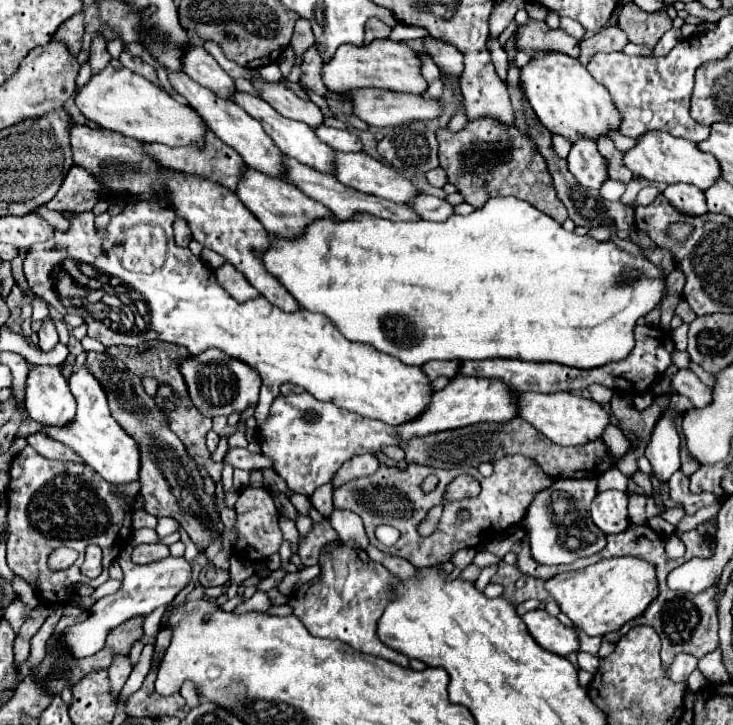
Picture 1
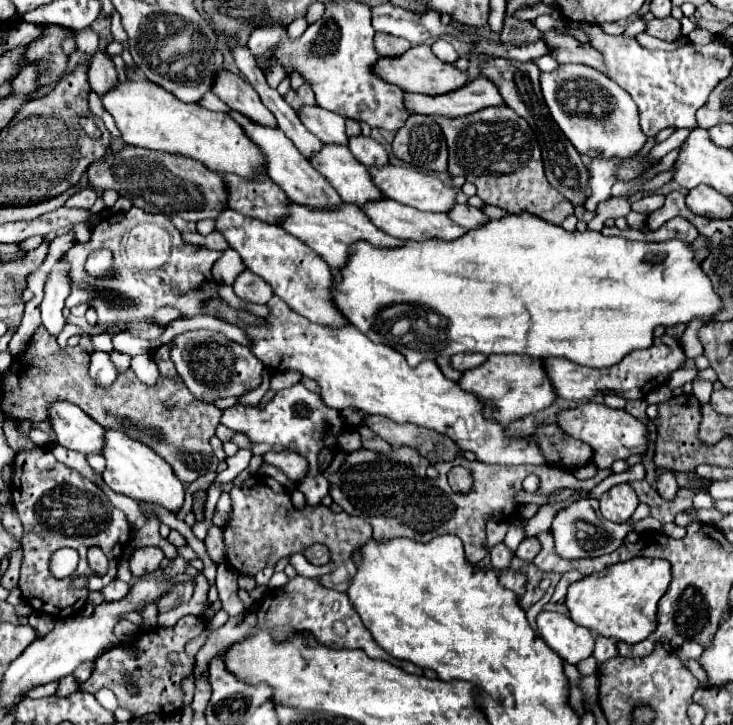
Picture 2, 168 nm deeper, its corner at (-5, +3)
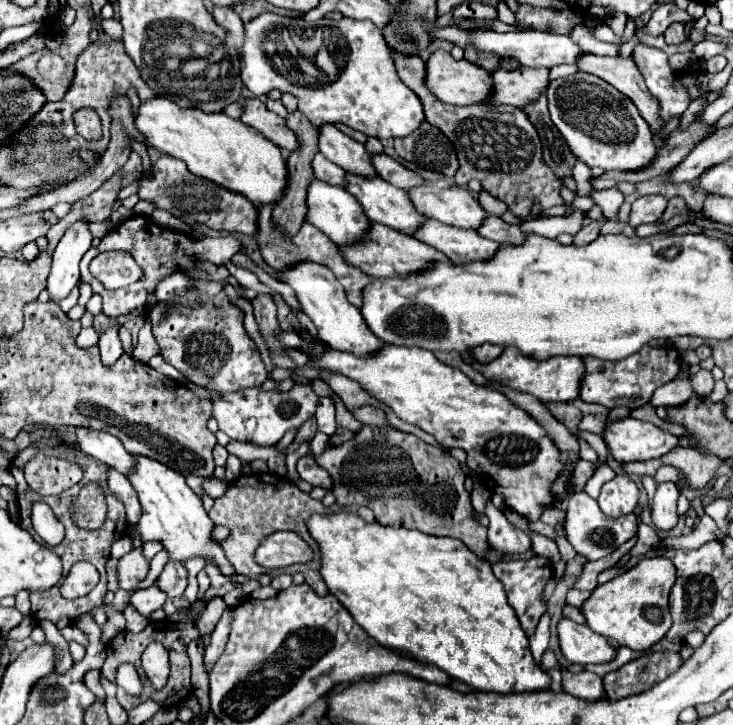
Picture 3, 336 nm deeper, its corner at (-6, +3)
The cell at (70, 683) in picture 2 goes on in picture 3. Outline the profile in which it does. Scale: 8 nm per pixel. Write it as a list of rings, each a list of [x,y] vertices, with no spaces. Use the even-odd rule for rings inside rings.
[[[90,670],[86,676],[84,676],[84,684],[96,694],[98,700],[104,700],[106,694],[104,694],[104,688],[100,684],[100,672],[98,670]]]

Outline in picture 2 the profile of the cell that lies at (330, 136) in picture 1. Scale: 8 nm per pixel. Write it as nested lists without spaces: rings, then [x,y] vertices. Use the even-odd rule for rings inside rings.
[[[357,136],[357,138],[349,138],[349,150],[351,154],[363,164],[363,166],[377,166],[383,168],[389,164],[389,154],[387,150],[375,142],[373,138],[365,138],[365,136]]]

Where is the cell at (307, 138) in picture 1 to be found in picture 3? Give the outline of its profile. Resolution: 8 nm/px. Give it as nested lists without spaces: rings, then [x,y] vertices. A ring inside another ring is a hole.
[[[346,172],[346,184],[344,188],[362,204],[364,208],[364,214],[372,220],[372,222],[380,222],[380,224],[386,224],[390,228],[396,228],[400,232],[406,232],[406,234],[412,234],[424,220],[422,214],[416,212],[416,208],[412,206],[408,194],[392,184],[388,184],[386,180],[382,180],[380,176],[372,176],[372,178],[366,178],[366,176],[356,176],[356,174],[350,174]]]

